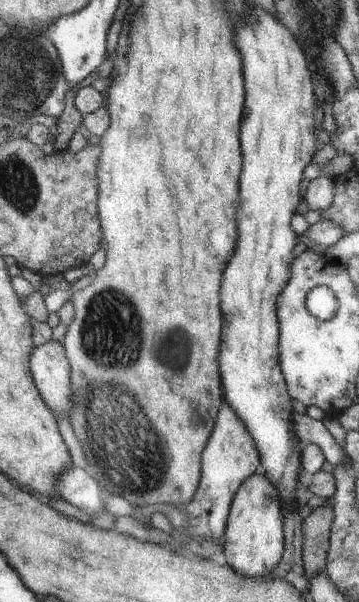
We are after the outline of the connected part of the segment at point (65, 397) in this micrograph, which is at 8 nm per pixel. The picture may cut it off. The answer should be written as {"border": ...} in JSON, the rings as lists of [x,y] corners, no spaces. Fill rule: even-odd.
{"border":[[[47,341],[32,348],[29,370],[43,404],[51,414],[65,414],[69,408],[69,362],[59,341]]]}

